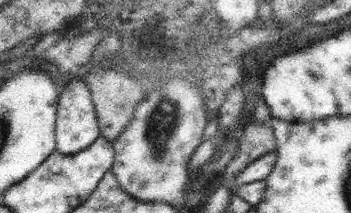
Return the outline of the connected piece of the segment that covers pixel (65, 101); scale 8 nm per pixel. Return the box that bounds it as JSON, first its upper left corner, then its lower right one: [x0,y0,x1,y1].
[56,77,100,155]

